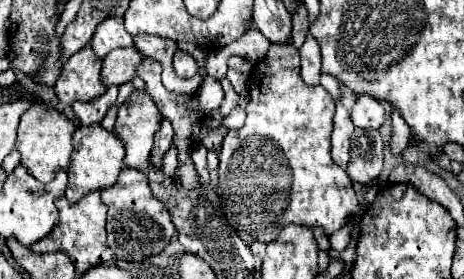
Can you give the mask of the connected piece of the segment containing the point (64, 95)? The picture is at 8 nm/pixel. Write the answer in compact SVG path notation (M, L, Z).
M91 44L83 46L77 54L73 54L55 84L55 92L63 104L73 100L93 100L105 92L105 84L101 82L101 58L95 56Z

